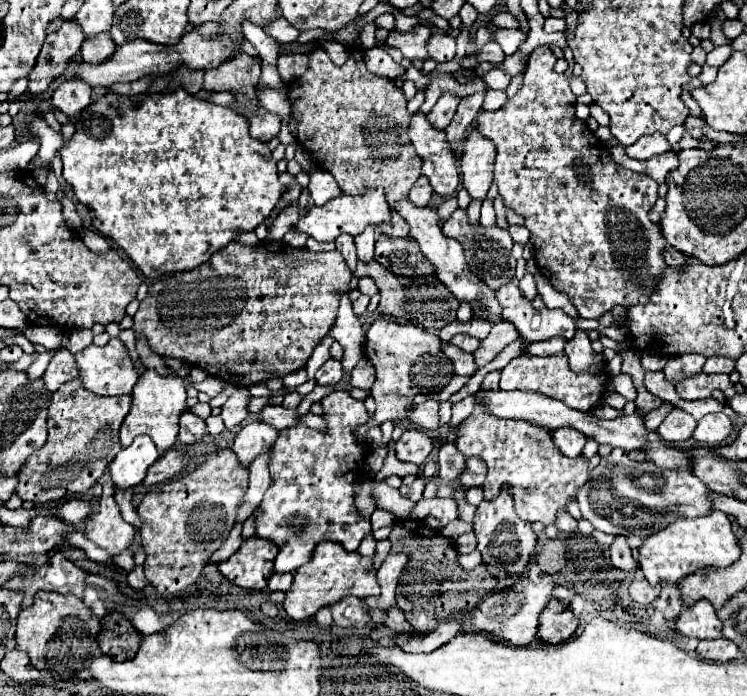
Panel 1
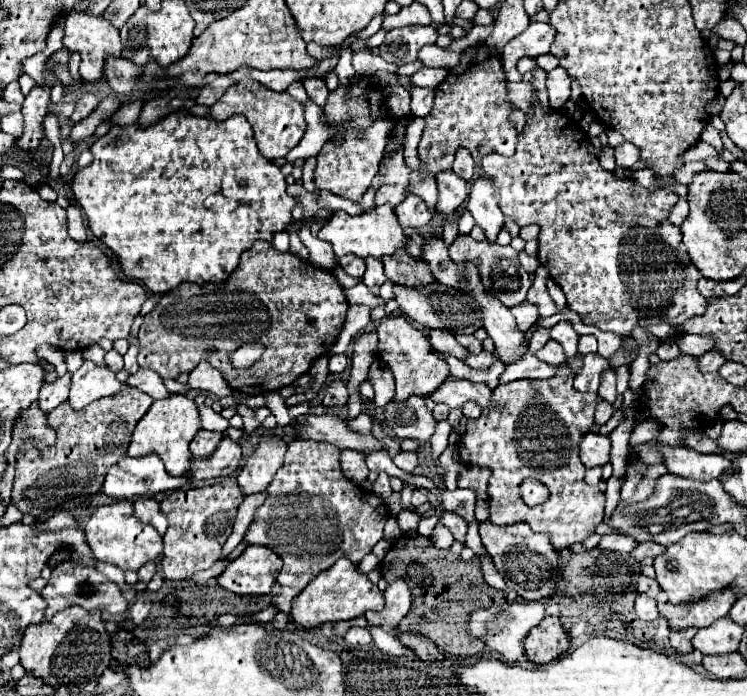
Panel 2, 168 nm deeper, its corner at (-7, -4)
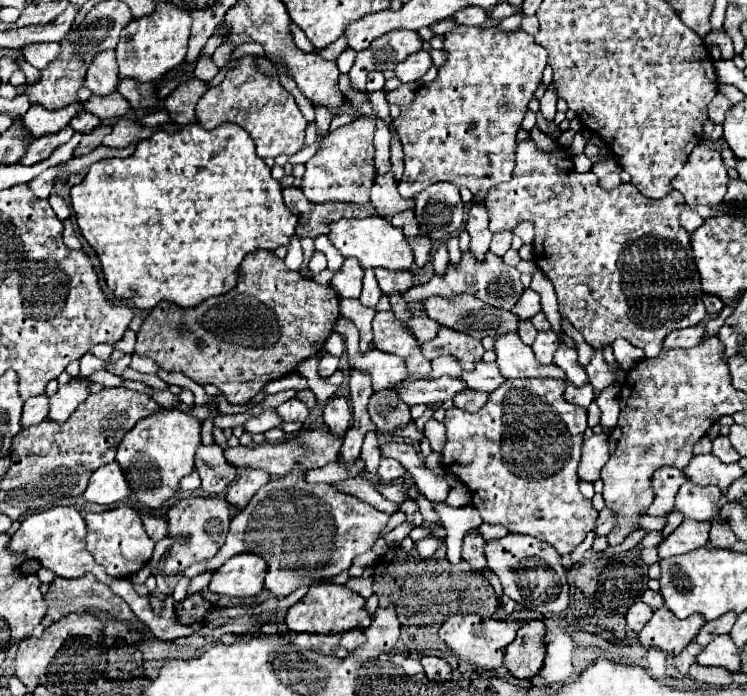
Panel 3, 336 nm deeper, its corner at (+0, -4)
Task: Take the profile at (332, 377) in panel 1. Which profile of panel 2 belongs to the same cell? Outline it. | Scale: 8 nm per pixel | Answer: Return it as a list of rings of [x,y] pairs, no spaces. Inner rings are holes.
[[[333,382],[327,386],[325,390],[325,396],[323,396],[323,406],[329,406],[329,408],[343,408],[349,400],[349,392],[345,388],[343,382]]]

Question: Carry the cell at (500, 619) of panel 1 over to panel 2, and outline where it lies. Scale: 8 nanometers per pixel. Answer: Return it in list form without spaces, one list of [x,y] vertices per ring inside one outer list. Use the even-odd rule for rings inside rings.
[[[505,602],[501,607],[475,610],[469,618],[469,634],[475,640],[485,642],[491,652],[501,654],[503,662],[519,662],[523,658],[523,638],[527,632],[537,626],[545,618],[545,604],[543,602]]]

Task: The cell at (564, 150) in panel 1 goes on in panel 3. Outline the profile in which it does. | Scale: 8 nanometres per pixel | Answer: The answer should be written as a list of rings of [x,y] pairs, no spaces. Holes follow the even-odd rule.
[[[532,138],[516,142],[516,166],[512,180],[492,188],[484,200],[490,210],[490,230],[506,232],[514,230],[520,222],[528,220],[536,228],[534,254],[536,266],[554,284],[560,314],[584,336],[584,340],[596,350],[594,358],[586,366],[586,374],[594,392],[602,392],[614,382],[624,380],[627,372],[614,369],[602,358],[602,346],[612,344],[616,338],[626,338],[634,346],[642,348],[648,358],[662,350],[662,340],[668,332],[678,328],[696,326],[704,316],[700,274],[692,262],[692,250],[688,250],[688,232],[678,224],[678,216],[684,210],[684,196],[672,190],[660,200],[646,198],[632,184],[620,184],[614,190],[602,190],[598,178],[592,172],[576,172],[572,158],[562,154],[566,150],[556,142],[552,152],[544,152]]]

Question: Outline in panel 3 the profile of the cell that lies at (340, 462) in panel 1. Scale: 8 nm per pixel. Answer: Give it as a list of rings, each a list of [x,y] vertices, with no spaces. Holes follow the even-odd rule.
[[[298,466],[280,478],[264,484],[244,510],[230,522],[228,538],[218,554],[208,560],[206,570],[220,568],[234,554],[252,552],[266,560],[266,590],[284,598],[300,586],[332,578],[352,566],[358,554],[364,554],[380,538],[388,524],[388,514],[374,506],[338,492],[332,484],[306,482],[306,470]]]

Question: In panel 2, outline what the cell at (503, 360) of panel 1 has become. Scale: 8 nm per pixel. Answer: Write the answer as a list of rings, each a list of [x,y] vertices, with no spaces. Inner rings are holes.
[[[539,328],[539,330],[531,336],[531,352],[535,354],[547,340],[549,340],[549,328]]]

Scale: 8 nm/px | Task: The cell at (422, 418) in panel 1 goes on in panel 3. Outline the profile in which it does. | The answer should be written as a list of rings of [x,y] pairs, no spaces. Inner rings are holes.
[[[396,390],[374,392],[368,402],[368,412],[378,432],[392,434],[398,428],[404,428],[412,422],[410,406],[400,398]]]

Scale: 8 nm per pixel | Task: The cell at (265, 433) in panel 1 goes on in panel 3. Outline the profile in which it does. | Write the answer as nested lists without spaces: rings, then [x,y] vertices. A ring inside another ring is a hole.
[[[240,470],[238,478],[230,484],[226,492],[226,500],[232,506],[244,508],[250,502],[250,498],[256,494],[256,490],[264,486],[268,480],[270,480],[270,474],[264,470]]]

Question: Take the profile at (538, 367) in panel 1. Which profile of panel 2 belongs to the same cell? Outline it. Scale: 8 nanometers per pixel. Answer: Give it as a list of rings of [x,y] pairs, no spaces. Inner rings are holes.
[[[559,368],[557,376],[549,380],[515,380],[493,390],[493,402],[483,408],[477,420],[467,420],[465,434],[459,438],[457,450],[461,462],[469,466],[481,466],[491,470],[487,498],[489,498],[489,522],[497,526],[507,526],[515,522],[527,522],[533,532],[549,534],[557,552],[571,550],[573,544],[587,540],[595,534],[595,528],[603,522],[605,494],[595,486],[585,484],[585,466],[579,458],[579,438],[587,434],[593,426],[593,412],[597,404],[597,394],[581,394],[573,388],[571,370]],[[525,478],[535,478],[549,488],[549,498],[541,506],[525,506],[519,486]]]

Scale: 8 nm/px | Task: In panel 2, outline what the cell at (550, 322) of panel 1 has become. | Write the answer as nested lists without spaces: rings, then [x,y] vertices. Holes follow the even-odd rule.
[[[559,322],[559,324],[555,324],[555,326],[551,328],[551,338],[563,346],[567,358],[573,358],[573,356],[577,354],[579,334],[573,330],[573,326],[571,326],[569,322]]]

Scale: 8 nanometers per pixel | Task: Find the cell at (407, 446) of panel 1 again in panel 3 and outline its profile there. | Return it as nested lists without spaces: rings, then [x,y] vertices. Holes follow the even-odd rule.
[[[382,458],[380,460],[380,468],[378,468],[378,474],[384,482],[390,482],[390,480],[396,480],[400,476],[404,476],[404,466],[400,466],[400,462],[392,460],[392,458]]]

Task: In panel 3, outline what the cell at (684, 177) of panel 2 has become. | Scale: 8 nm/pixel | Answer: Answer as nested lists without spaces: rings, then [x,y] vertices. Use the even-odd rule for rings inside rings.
[[[698,144],[688,162],[672,180],[672,186],[682,192],[688,204],[720,204],[726,194],[728,170],[720,152]]]

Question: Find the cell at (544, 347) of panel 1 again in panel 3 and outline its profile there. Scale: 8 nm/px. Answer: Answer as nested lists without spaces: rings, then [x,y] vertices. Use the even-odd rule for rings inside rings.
[[[554,330],[550,332],[540,332],[532,344],[532,350],[536,354],[536,360],[540,364],[552,364],[552,358],[554,358],[554,352],[556,352],[556,346],[558,346],[558,334]]]

